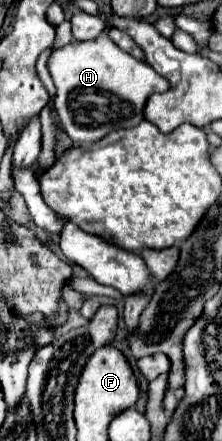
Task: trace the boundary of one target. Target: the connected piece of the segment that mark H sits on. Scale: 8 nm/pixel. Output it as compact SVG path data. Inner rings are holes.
M107 29L91 41L83 41L83 43L81 41L71 41L69 45L55 49L51 53L49 61L47 61L47 69L53 77L55 87L57 87L55 109L59 113L61 127L67 131L69 139L77 145L95 143L113 129L131 129L131 127L135 127L137 123L143 121L143 107L145 107L147 97L151 93L157 93L157 91L163 93L163 91L169 89L169 81L165 77L161 77L151 65L131 57L129 53L123 53L111 41L111 37L107 37Z

